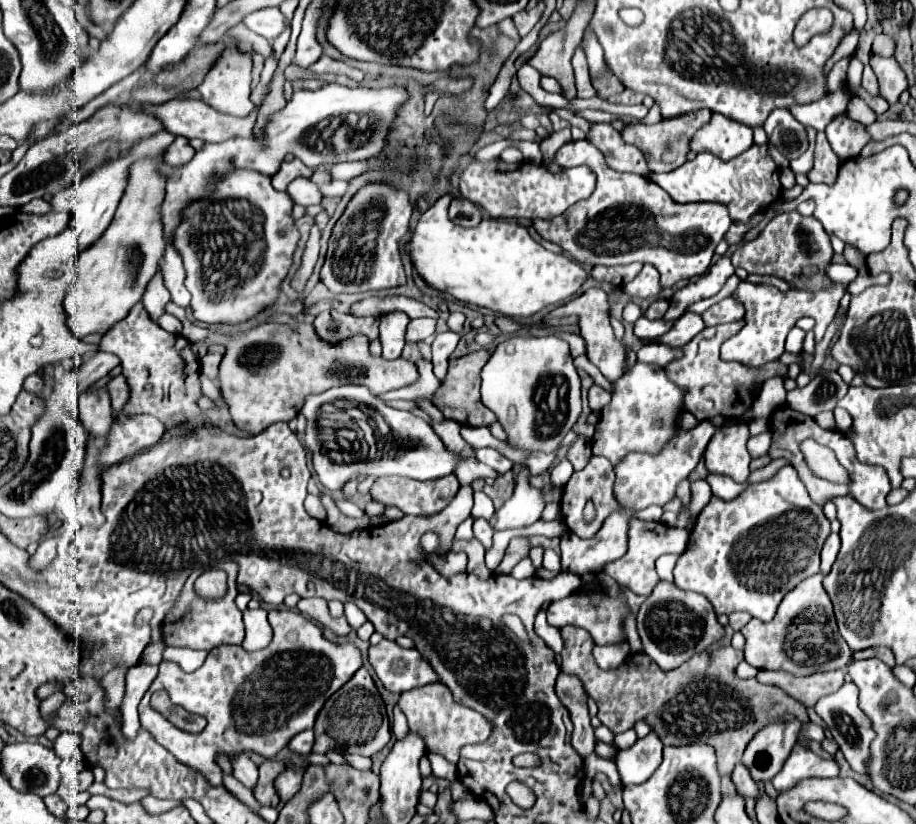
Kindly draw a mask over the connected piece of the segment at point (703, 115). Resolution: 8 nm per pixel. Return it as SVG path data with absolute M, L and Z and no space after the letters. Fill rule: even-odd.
M699 109L699 111L693 113L693 117L691 117L691 111L689 111L689 113L677 115L677 117L671 117L671 119L663 119L659 123L655 123L655 125L645 125L645 123L625 125L625 129L621 133L623 133L623 139L627 143L643 149L643 153L647 157L647 163L649 163L649 169L653 173L665 173L665 171L673 171L677 167L681 167L687 161L685 155L689 153L689 141L691 141L691 137L709 119L711 119L711 111L709 109Z

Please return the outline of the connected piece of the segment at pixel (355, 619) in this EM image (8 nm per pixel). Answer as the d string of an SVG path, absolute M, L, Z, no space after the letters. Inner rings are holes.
M345 603L345 617L347 617L347 621L349 621L349 625L353 627L353 629L359 629L365 621L367 621L367 617L357 609L357 605L353 605L353 603Z

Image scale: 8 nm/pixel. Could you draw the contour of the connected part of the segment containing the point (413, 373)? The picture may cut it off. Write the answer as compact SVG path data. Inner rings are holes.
M297 323L297 331L289 325L261 325L235 339L223 337L227 353L219 365L219 385L229 403L235 425L251 435L263 433L277 421L291 421L307 395L323 393L339 385L365 385L375 395L411 385L419 373L415 365L403 357L387 361L373 357L369 339L353 335L339 343L323 341L311 323Z

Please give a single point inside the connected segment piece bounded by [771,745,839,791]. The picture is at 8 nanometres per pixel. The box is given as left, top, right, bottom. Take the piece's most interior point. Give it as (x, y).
(802, 763)

